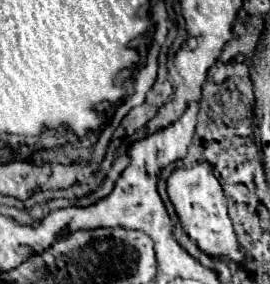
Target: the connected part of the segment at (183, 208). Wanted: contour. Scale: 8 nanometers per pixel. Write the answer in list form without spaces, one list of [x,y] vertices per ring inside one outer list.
[[[199,163],[191,169],[177,169],[167,181],[167,193],[185,233],[203,249],[207,255],[227,255],[235,263],[245,263],[245,253],[237,243],[231,219],[227,215],[227,199],[223,195],[221,183],[213,175],[211,165]]]

